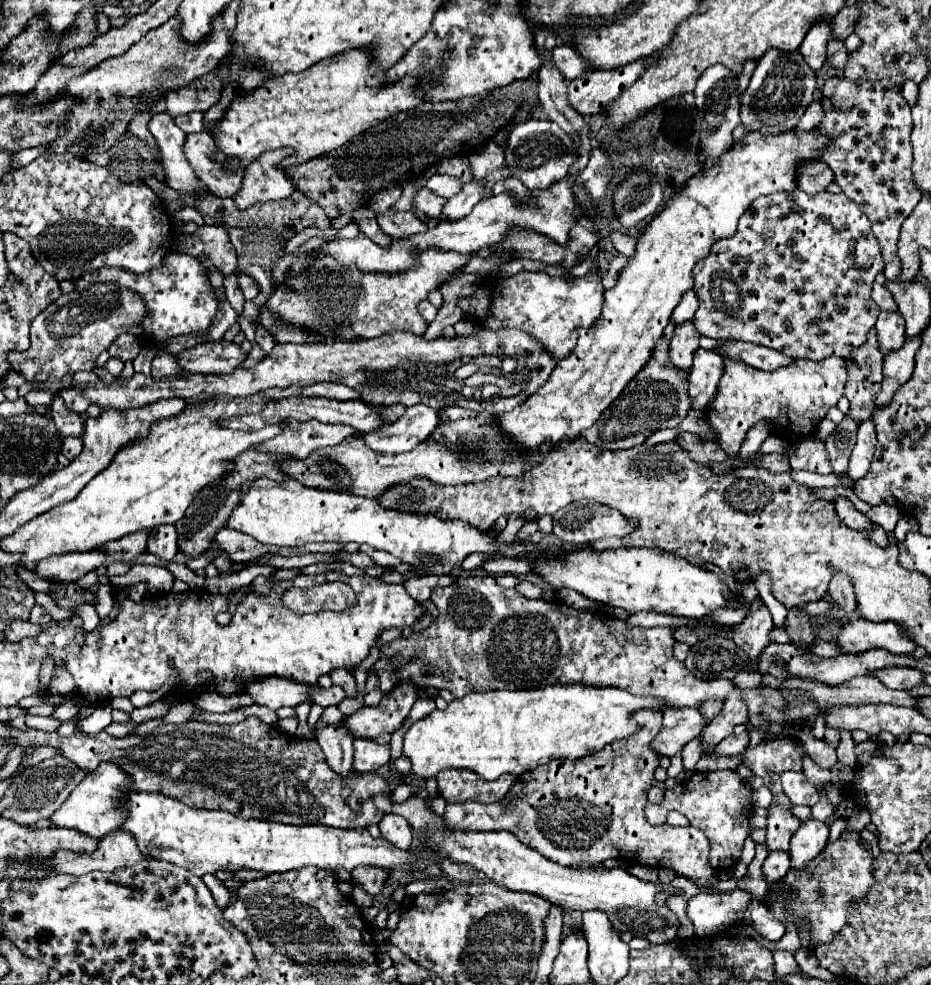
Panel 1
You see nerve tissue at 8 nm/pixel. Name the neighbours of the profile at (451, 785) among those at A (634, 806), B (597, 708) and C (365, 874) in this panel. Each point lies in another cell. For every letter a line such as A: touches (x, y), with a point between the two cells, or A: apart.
A: touches (484, 802)
B: touches (476, 773)
C: apart

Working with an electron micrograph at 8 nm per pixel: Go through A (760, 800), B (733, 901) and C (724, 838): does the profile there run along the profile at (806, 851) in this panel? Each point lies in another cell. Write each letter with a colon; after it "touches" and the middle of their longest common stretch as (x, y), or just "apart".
A: apart
B: apart
C: apart

